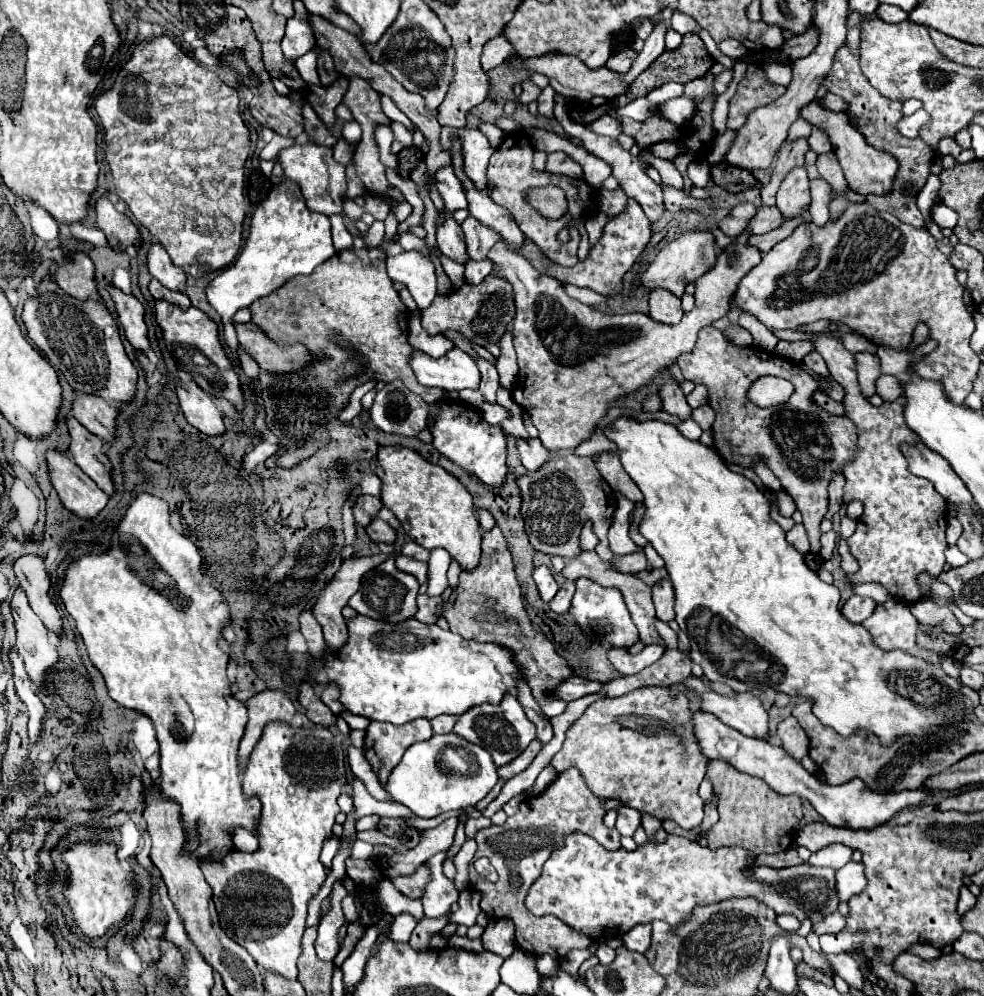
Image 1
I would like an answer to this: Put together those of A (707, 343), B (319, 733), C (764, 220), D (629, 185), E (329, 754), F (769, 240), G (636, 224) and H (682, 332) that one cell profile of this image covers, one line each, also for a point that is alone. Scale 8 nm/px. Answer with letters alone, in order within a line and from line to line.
A
B E
C
D
F
G
H

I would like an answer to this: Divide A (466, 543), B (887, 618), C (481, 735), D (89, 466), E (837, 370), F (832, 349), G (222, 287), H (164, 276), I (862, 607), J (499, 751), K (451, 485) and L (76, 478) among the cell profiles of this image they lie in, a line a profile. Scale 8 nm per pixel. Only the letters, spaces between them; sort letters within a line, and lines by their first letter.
A K
B
C J
D
E F
G
H
I
L

